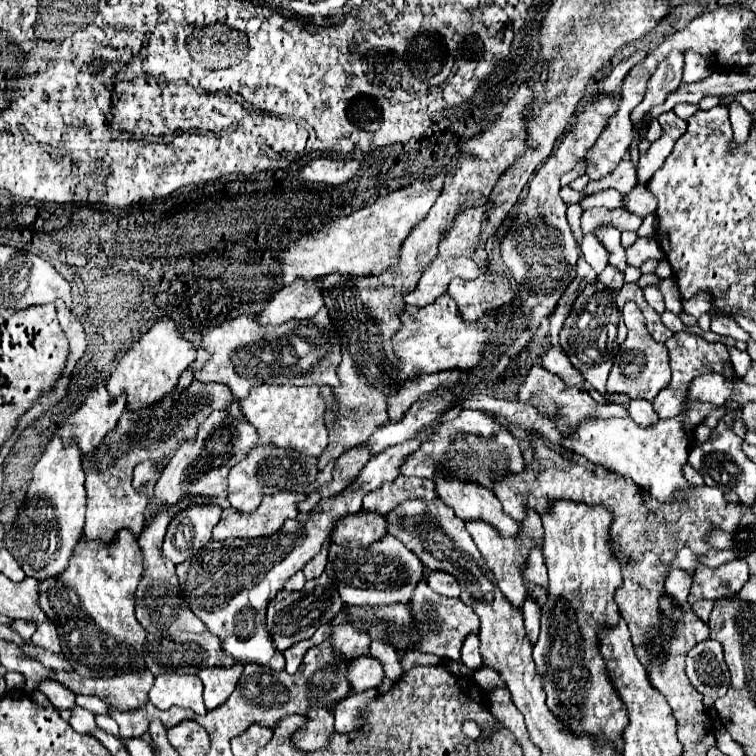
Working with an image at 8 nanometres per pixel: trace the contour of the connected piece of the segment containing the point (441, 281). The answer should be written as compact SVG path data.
M483 207L465 209L465 211L461 211L461 215L457 215L451 221L451 227L443 233L443 239L439 241L439 253L437 253L435 261L429 267L425 267L415 291L405 295L405 303L423 307L423 305L433 303L437 297L441 297L447 291L447 285L453 277L461 277L461 279L467 279L467 281L477 279L477 275L481 271L475 265L475 261L471 259L471 255L473 255L473 251L479 243L479 237L481 237L481 223L483 223Z

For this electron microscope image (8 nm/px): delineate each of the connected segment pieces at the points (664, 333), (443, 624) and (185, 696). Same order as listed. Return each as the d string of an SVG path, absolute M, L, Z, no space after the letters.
M595 281L593 285L587 285L573 309L571 309L571 315L567 317L561 333L559 333L559 343L561 343L561 349L565 351L565 355L569 357L569 361L573 363L573 367L577 367L583 377L599 391L599 393L607 393L605 389L605 381L607 381L607 375L613 367L613 359L615 359L615 353L619 351L619 345L625 341L625 335L627 335L627 329L625 329L625 323L623 323L623 305L627 301L637 301L639 309L643 311L645 315L645 327L647 331L651 333L651 337L659 343L667 341L673 333L664 327L661 323L661 317L659 313L645 301L643 297L643 289L637 285L637 283L631 283L631 285L623 285L621 291L611 291L611 289L605 289L599 281Z
M423 579L417 585L413 601L409 601L409 603L411 603L415 623L423 625L423 627L419 627L421 643L417 643L413 649L415 651L427 651L427 653L433 653L437 657L459 663L459 651L463 647L465 637L469 633L475 633L475 635L479 633L479 619L475 617L475 611L471 611L471 607L467 607L461 599L449 599L449 597L437 595L435 591L429 589L427 579Z
M163 673L155 677L155 685L149 691L149 701L167 711L173 705L195 711L197 715L205 715L203 705L203 683L197 675L179 675L179 673Z

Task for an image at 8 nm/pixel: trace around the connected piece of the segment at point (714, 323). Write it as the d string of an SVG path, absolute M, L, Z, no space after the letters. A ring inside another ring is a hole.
M723 315L711 319L711 331L719 335L731 336L737 341L747 342L750 339L749 334L741 327L737 327L737 323L731 317L723 317Z

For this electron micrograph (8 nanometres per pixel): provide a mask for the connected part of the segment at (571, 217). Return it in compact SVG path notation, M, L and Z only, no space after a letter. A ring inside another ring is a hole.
M573 203L569 204L567 208L567 219L573 236L575 237L576 241L580 244L583 240L583 233L581 230L581 215L582 215L582 208L579 204Z

